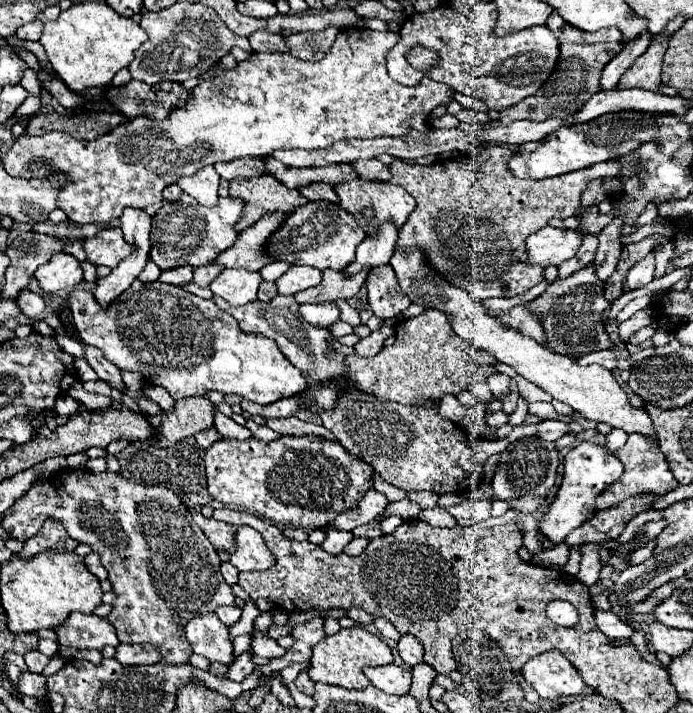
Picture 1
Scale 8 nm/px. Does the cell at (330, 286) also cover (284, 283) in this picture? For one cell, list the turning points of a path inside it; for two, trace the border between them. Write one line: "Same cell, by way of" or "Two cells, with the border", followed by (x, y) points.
Two cells, with the border (294, 296), (295, 293), (298, 293), (299, 291), (304, 291), (305, 289), (316, 287), (322, 281), (323, 271)

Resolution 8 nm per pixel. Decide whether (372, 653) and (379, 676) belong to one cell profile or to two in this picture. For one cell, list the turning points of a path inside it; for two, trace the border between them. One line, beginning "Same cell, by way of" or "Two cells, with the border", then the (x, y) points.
Two cells, with the border (370, 684), (369, 679), (367, 679), (367, 676), (364, 674), (365, 667), (383, 666), (389, 665), (389, 663), (394, 663)

